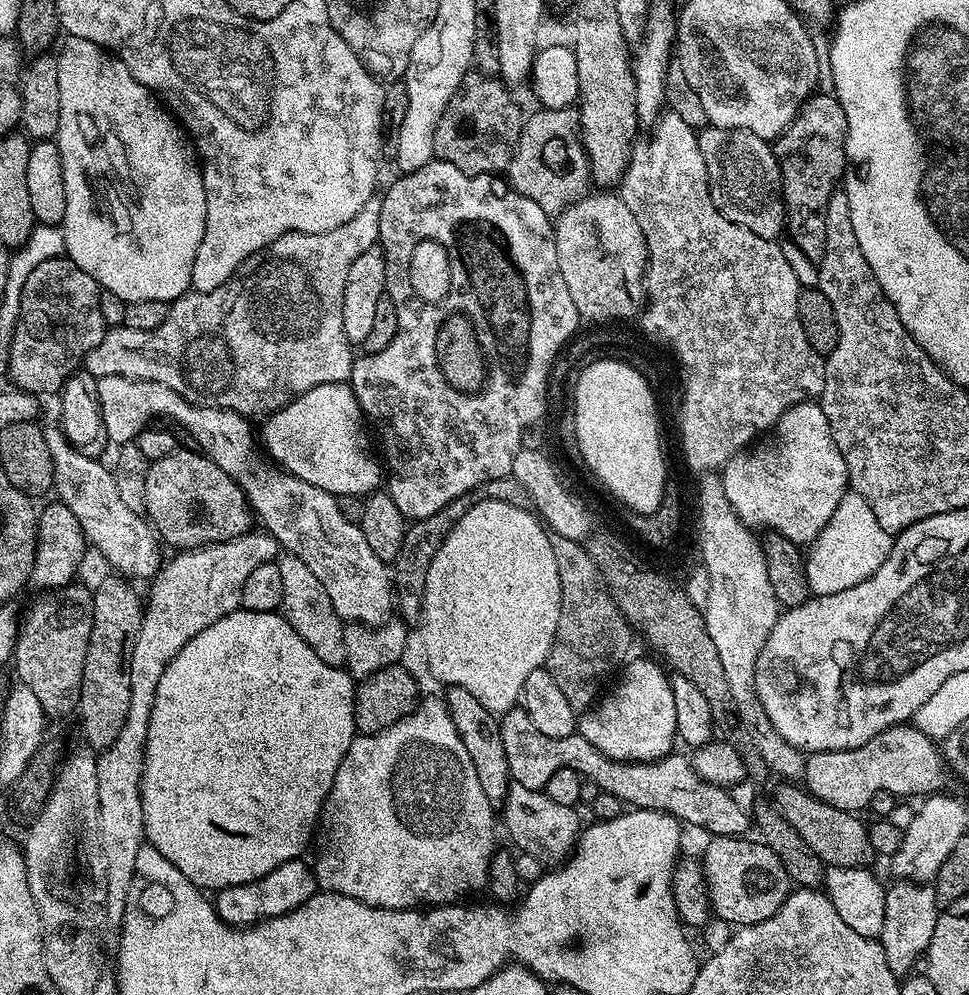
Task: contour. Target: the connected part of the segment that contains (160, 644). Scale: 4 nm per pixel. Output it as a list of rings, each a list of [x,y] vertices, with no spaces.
[[[250,530],[244,536],[239,536],[233,540],[227,540],[221,544],[208,544],[205,548],[189,548],[187,550],[180,550],[175,553],[176,556],[172,561],[165,563],[161,567],[160,571],[156,573],[154,579],[151,581],[152,589],[148,592],[148,600],[146,596],[146,603],[142,608],[142,615],[140,617],[140,629],[138,630],[138,638],[134,642],[134,654],[130,654],[130,710],[126,710],[126,722],[122,722],[122,730],[118,730],[118,738],[114,738],[114,742],[109,746],[109,748],[103,749],[96,756],[96,769],[98,770],[98,826],[96,827],[96,832],[100,836],[100,845],[102,846],[102,854],[106,858],[106,894],[108,895],[108,910],[106,913],[106,924],[109,929],[116,930],[121,927],[124,923],[124,908],[128,905],[128,895],[130,894],[130,886],[134,882],[134,874],[136,873],[136,863],[138,862],[138,850],[146,842],[146,837],[144,835],[144,819],[142,818],[142,798],[140,797],[140,783],[142,782],[142,774],[144,773],[144,751],[146,750],[146,734],[150,730],[150,710],[154,710],[154,698],[156,697],[156,691],[158,690],[158,678],[162,678],[162,670],[166,670],[166,666],[170,666],[170,662],[174,658],[174,654],[178,654],[178,650],[182,650],[182,646],[186,646],[186,642],[190,642],[190,638],[194,638],[194,634],[202,634],[202,630],[206,630],[206,626],[214,626],[214,622],[218,622],[218,618],[226,618],[226,614],[237,611],[242,605],[242,586],[246,586],[246,578],[250,578],[251,572],[256,569],[257,566],[262,566],[263,564],[271,564],[281,555],[282,549],[279,542],[268,532],[263,530]]]

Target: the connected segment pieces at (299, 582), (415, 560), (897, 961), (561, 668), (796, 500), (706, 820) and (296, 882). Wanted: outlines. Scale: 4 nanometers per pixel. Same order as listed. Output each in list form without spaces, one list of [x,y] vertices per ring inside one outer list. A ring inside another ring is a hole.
[[[284,554],[279,557],[278,563],[282,570],[282,586],[284,587],[284,603],[282,615],[284,619],[298,630],[298,634],[326,662],[335,668],[341,667],[346,658],[346,638],[344,637],[345,621],[334,610],[334,602],[330,602],[330,594],[326,594],[326,586],[318,582],[314,570],[302,562],[302,558],[291,554]]]
[[[503,476],[502,478],[491,479],[490,482],[484,483],[473,492],[460,495],[453,502],[444,506],[442,510],[438,510],[436,514],[432,514],[426,519],[413,521],[407,525],[404,533],[404,545],[398,555],[396,555],[394,561],[394,604],[405,624],[415,626],[415,624],[419,625],[421,623],[421,609],[419,607],[412,608],[412,600],[419,601],[423,597],[424,587],[426,586],[426,578],[423,573],[427,572],[434,554],[438,554],[438,550],[448,536],[453,523],[466,510],[472,508],[477,501],[487,499],[510,502],[520,507],[525,507],[529,503],[528,495],[526,494],[526,490],[523,489],[522,484],[512,476]],[[415,568],[418,570],[417,573],[420,574],[412,576],[412,571]]]
[[[897,879],[894,883],[889,883],[884,893],[886,918],[882,918],[882,934],[878,939],[890,970],[898,978],[904,978],[915,969],[912,967],[919,960],[921,963],[930,946],[930,938],[934,938],[938,905],[935,887],[927,883],[913,883],[909,879]]]
[[[549,531],[548,537],[558,561],[562,602],[560,625],[546,667],[554,682],[558,682],[562,694],[566,694],[573,710],[583,714],[597,703],[600,687],[607,682],[608,675],[629,659],[634,632],[613,602],[612,593],[600,575],[600,567],[587,547],[581,541],[562,538],[562,534],[554,531]]]
[[[812,400],[790,406],[758,442],[731,456],[719,477],[730,506],[747,528],[777,532],[801,546],[818,538],[850,488],[846,458],[830,434],[822,406]]]
[[[522,706],[511,708],[499,717],[502,747],[506,749],[506,762],[510,766],[513,781],[526,790],[543,790],[558,770],[569,768],[588,777],[599,786],[602,792],[614,794],[621,805],[632,808],[652,808],[655,812],[666,812],[675,816],[681,825],[701,828],[709,837],[743,837],[750,828],[750,812],[732,797],[727,788],[719,788],[702,778],[692,766],[687,755],[669,754],[660,760],[615,760],[602,754],[586,738],[573,734],[566,738],[546,738],[530,722],[530,714]]]
[[[303,859],[282,862],[282,866],[270,870],[270,874],[254,882],[219,889],[214,896],[217,914],[236,928],[246,928],[294,911],[298,906],[306,903],[311,896],[315,896],[318,891],[313,865],[304,863]]]

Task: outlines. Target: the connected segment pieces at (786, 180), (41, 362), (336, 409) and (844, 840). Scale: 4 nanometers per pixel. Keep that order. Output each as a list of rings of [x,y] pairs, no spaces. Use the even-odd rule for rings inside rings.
[[[813,94],[809,96],[806,103],[800,107],[800,113],[795,116],[790,122],[790,126],[786,126],[786,130],[777,136],[774,141],[774,151],[776,154],[776,161],[780,167],[780,190],[784,193],[784,211],[786,213],[786,236],[792,239],[792,244],[805,256],[806,259],[812,262],[819,262],[822,254],[826,254],[826,210],[828,203],[832,197],[833,192],[837,191],[838,185],[841,183],[846,167],[846,114],[842,110],[842,106],[837,102],[835,95],[828,94],[828,96],[820,96],[821,94]]]
[[[67,255],[50,258],[30,273],[22,286],[18,322],[8,351],[8,376],[17,389],[49,388],[52,394],[59,393],[68,377],[83,365],[84,356],[104,337],[101,291],[96,280]]]
[[[351,383],[314,386],[314,390],[306,390],[306,394],[272,413],[263,424],[263,451],[302,482],[310,482],[310,486],[318,486],[335,497],[363,498],[381,487],[382,464],[368,445],[366,417]]]
[[[780,782],[774,790],[772,802],[827,867],[860,870],[869,867],[872,860],[875,861],[876,855],[870,844],[868,827],[855,813],[838,810],[829,803],[814,798],[803,787],[792,782]]]

